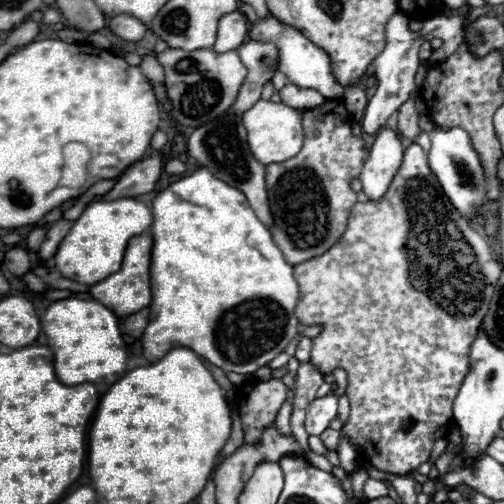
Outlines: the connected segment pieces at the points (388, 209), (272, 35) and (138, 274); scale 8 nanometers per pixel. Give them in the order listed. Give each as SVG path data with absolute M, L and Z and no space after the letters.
M411 144L405 150L403 164L401 164L399 172L395 174L391 188L383 194L383 198L357 202L351 210L349 224L347 224L347 230L341 236L341 240L331 250L327 250L325 254L315 256L315 258L295 266L295 280L297 280L299 290L301 290L301 298L299 298L295 314L305 326L313 326L313 324L323 326L319 336L313 338L311 364L321 374L331 374L337 368L343 368L347 372L347 398L351 402L349 420L343 424L341 430L325 430L319 436L323 440L323 444L329 450L335 450L339 446L341 438L347 438L353 446L361 448L361 452L367 454L369 464L373 468L377 468L381 472L389 472L389 474L409 474L419 464L427 462L431 448L433 448L433 442L437 438L445 438L447 426L449 426L451 416L453 416L453 410L451 410L453 400L459 392L459 386L463 384L467 370L469 370L469 348L477 338L481 320L487 314L487 308L489 308L489 302L491 302L491 296L495 292L495 284L497 284L501 272L503 272L503 264L493 258L487 234L481 228L473 228L471 224L467 224L467 220L455 210L455 206L447 200L445 192L441 190L439 180L435 180L435 174L431 172L431 168L427 164L427 154L423 152L423 148L419 144Z
M269 14L267 18L261 18L253 24L249 36L253 40L259 40L259 42L271 42L279 48L279 72L283 72L291 84L301 86L301 88L313 88L329 100L341 100L343 98L345 88L333 78L331 60L329 60L327 52L321 50L319 46L315 46L311 40L307 40L295 26L289 26L289 24L281 22L279 18L275 18L273 14Z
M139 234L133 236L127 244L125 258L121 264L121 270L105 278L103 282L91 286L91 294L101 302L107 304L117 316L129 316L135 314L143 308L149 306L151 302L151 286L149 286L149 262L151 262L151 236L149 234Z

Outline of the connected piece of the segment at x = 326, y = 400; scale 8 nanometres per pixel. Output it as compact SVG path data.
M329 394L329 396L323 396L323 398L315 398L307 406L305 430L309 434L321 434L335 416L337 416L337 396L335 394Z

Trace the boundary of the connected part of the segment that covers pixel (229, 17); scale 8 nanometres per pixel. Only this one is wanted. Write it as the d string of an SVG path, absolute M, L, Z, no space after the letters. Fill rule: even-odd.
M229 12L219 20L217 40L213 50L215 52L229 52L239 48L247 36L247 18L241 12Z

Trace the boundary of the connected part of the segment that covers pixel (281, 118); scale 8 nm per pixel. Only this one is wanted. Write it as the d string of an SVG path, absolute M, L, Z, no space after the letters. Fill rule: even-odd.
M257 100L245 114L243 114L243 126L247 130L247 142L249 142L249 150L253 152L253 156L261 162L261 164L273 164L273 162L283 162L293 158L301 146L303 146L303 128L301 128L301 114L299 110L279 102L271 102L271 100Z

